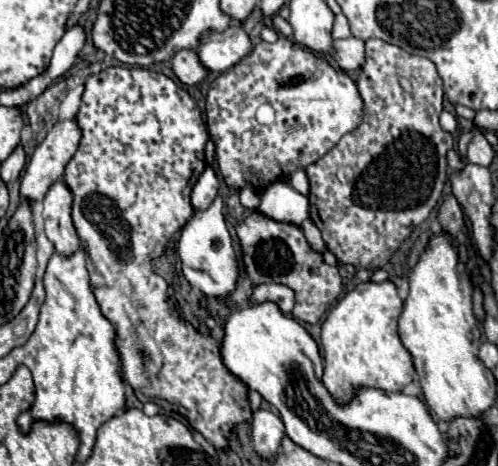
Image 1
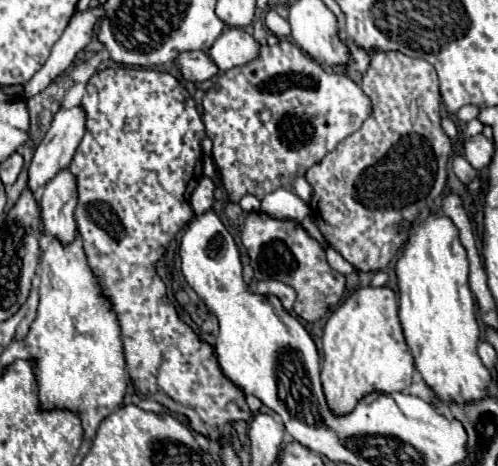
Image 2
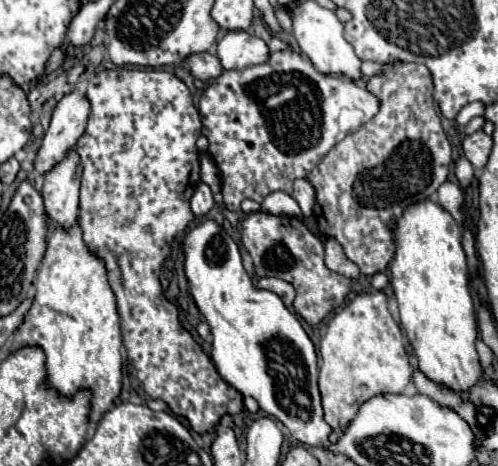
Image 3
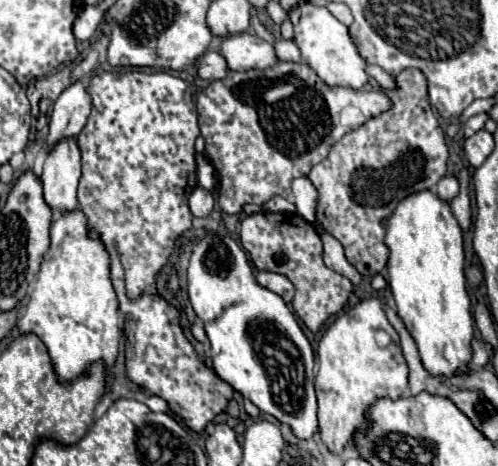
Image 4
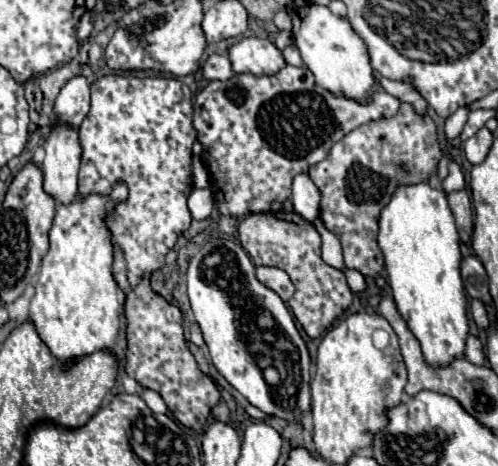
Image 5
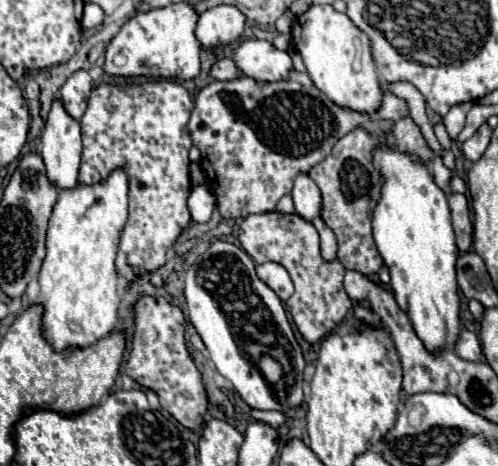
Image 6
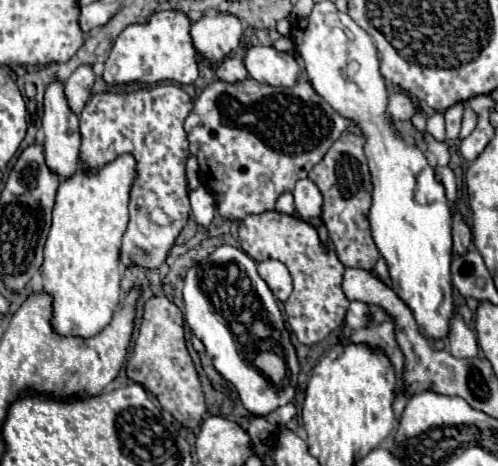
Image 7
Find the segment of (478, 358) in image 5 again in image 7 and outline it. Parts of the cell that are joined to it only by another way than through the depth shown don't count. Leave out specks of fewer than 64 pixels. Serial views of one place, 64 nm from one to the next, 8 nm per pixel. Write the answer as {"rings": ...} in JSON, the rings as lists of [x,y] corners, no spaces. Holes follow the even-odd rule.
{"rings":[[[454,312],[454,316],[450,318],[448,346],[450,346],[450,354],[456,356],[456,358],[474,358],[474,356],[478,356],[476,334],[464,324],[464,320],[458,312]]]}

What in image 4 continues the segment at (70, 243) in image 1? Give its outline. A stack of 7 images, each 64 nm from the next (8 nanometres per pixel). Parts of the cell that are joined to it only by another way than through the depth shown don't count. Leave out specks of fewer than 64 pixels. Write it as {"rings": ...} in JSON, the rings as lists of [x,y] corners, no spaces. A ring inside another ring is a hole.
{"rings":[[[62,138],[48,152],[44,172],[44,198],[56,212],[74,210],[78,206],[76,188],[80,180],[80,150],[76,138]]]}

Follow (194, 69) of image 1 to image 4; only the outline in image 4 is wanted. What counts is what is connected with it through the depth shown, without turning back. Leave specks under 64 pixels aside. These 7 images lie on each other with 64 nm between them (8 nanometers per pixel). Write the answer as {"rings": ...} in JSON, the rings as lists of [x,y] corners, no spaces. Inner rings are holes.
{"rings":[[[206,52],[196,66],[198,66],[198,76],[204,80],[222,80],[228,74],[226,60],[218,52]]]}

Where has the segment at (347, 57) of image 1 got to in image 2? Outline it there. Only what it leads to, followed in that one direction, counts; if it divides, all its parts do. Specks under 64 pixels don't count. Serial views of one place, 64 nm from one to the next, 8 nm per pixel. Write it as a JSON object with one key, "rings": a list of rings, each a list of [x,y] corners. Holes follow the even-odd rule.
{"rings":[[[348,42],[348,48],[350,48],[350,52],[352,52],[352,60],[350,60],[348,68],[358,70],[360,74],[364,74],[364,72],[368,70],[368,66],[370,66],[370,56],[364,54],[364,52],[360,52],[360,48],[356,48],[356,46],[350,44],[350,42]]]}

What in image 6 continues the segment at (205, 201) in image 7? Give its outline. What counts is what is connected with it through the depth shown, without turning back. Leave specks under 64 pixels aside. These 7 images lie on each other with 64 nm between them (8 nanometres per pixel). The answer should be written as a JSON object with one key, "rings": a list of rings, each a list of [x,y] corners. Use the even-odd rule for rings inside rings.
{"rings":[[[202,184],[194,186],[190,192],[190,198],[188,198],[188,208],[190,208],[194,222],[206,224],[212,218],[212,212],[216,208],[216,198],[206,186],[202,186]]]}

